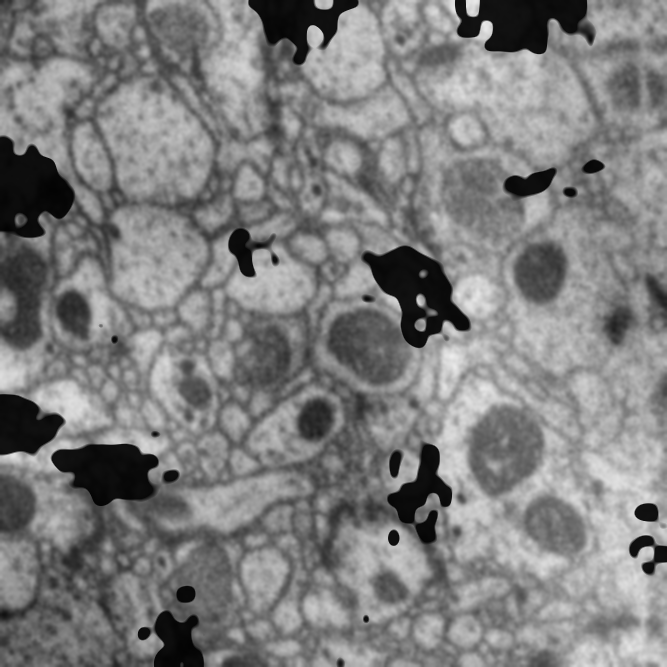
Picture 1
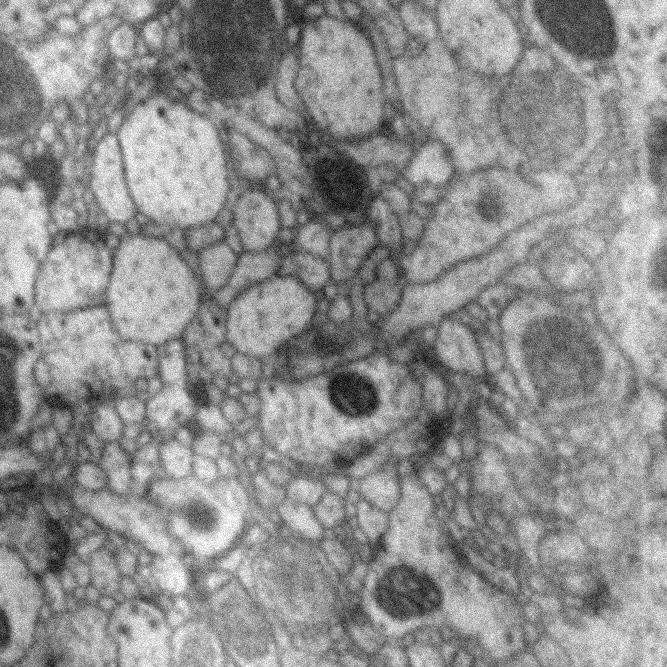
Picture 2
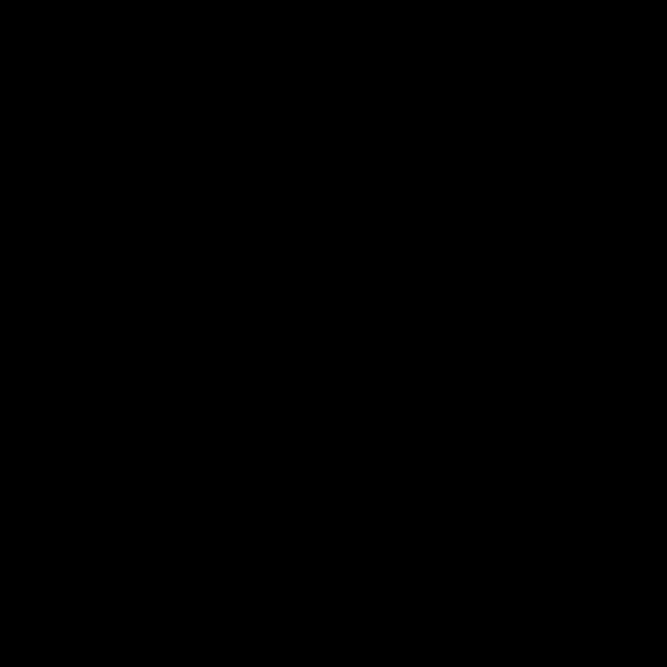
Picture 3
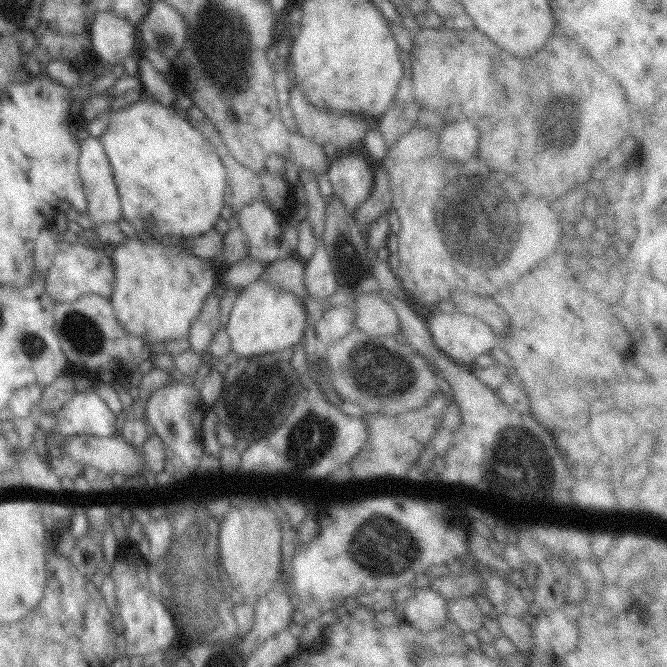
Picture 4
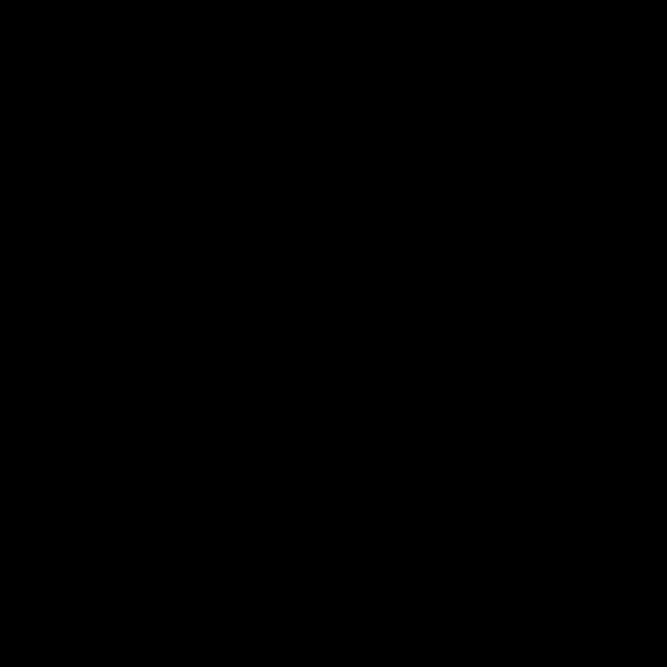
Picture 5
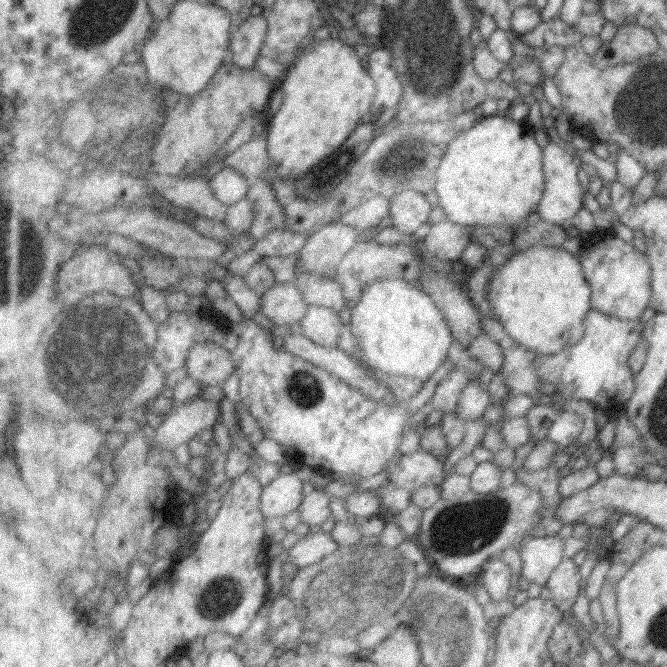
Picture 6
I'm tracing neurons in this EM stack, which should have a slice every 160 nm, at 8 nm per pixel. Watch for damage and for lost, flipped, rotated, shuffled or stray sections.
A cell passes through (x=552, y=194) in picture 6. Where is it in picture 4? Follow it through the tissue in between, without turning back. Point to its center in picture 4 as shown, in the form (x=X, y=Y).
(x=102, y=207)

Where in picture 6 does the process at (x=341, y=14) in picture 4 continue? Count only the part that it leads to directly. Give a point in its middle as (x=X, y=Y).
(x=328, y=93)

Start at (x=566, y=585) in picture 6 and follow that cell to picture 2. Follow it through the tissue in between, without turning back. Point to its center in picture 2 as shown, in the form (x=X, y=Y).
(x=107, y=583)

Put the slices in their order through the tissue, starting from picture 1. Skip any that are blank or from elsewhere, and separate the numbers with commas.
1, 4, 2, 6

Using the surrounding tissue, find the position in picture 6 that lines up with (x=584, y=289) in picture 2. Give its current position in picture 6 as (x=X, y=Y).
(x=72, y=285)

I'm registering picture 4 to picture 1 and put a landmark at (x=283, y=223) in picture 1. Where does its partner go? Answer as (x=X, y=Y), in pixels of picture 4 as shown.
(x=286, y=251)

